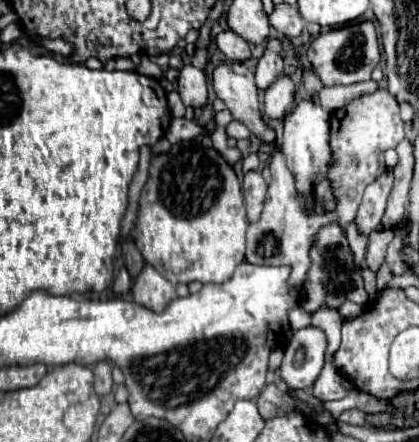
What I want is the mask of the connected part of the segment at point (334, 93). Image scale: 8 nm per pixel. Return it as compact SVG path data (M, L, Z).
M366 81L366 83L354 83L346 87L324 87L320 91L320 105L328 113L342 109L342 105L348 105L352 99L362 97L366 93L374 93L378 89L376 81Z

